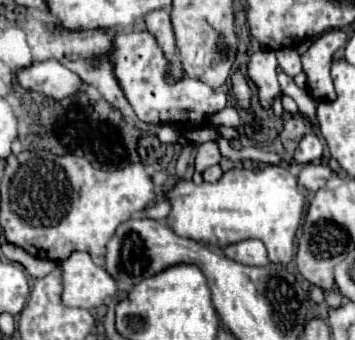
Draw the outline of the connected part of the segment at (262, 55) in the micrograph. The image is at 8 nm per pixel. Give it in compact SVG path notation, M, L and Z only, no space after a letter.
M262 49L250 57L250 79L256 83L264 107L270 107L272 99L276 95L282 95L274 67L274 51Z

